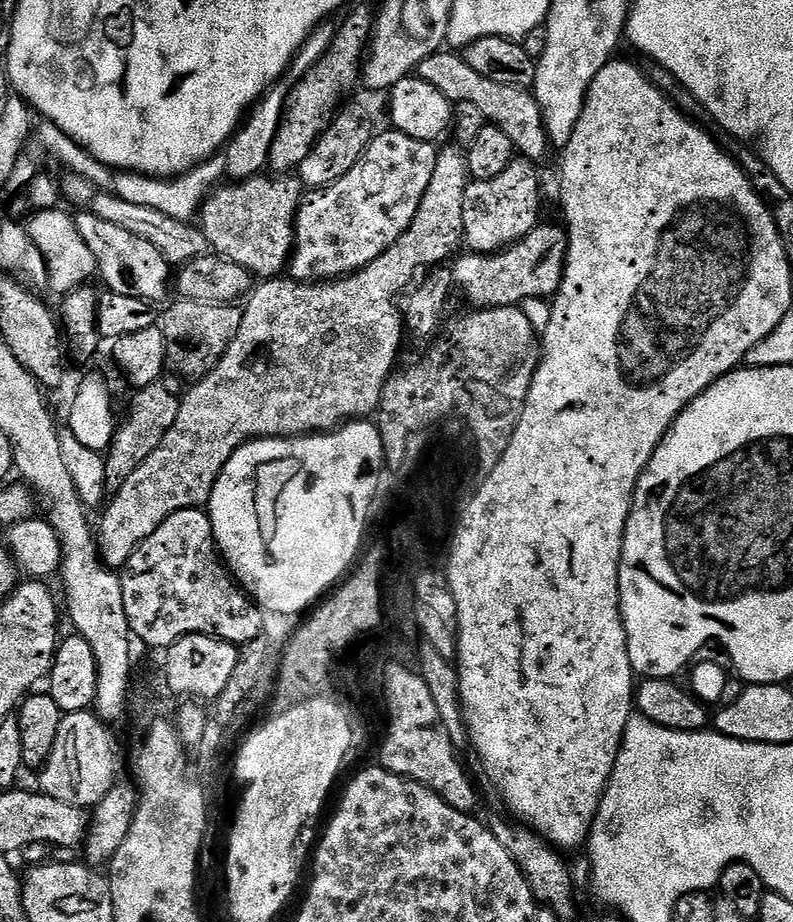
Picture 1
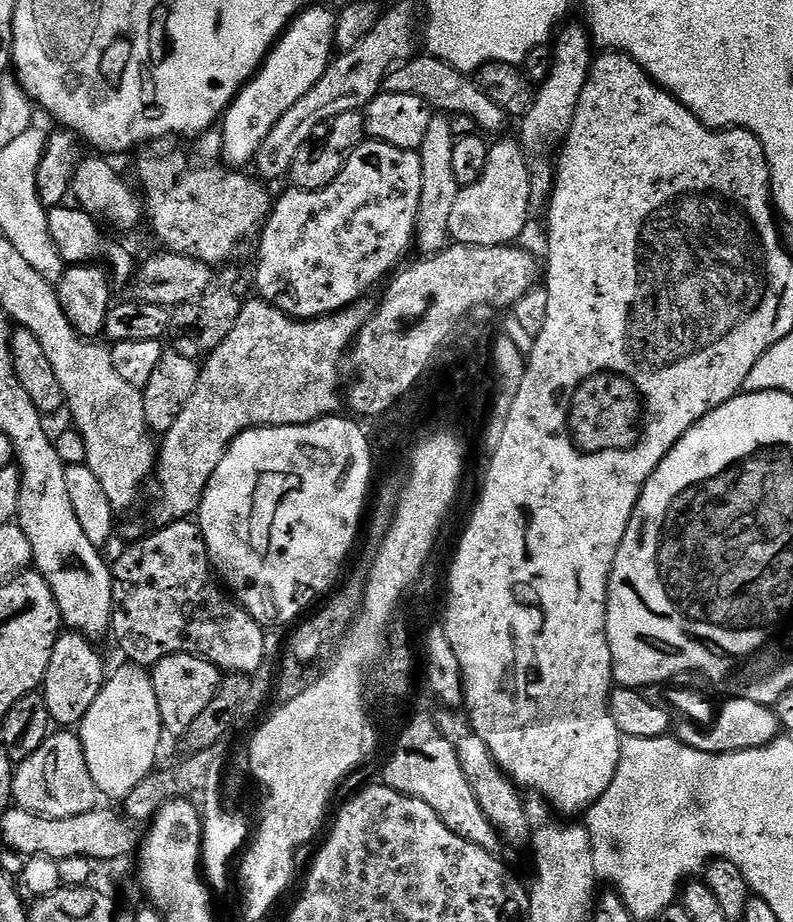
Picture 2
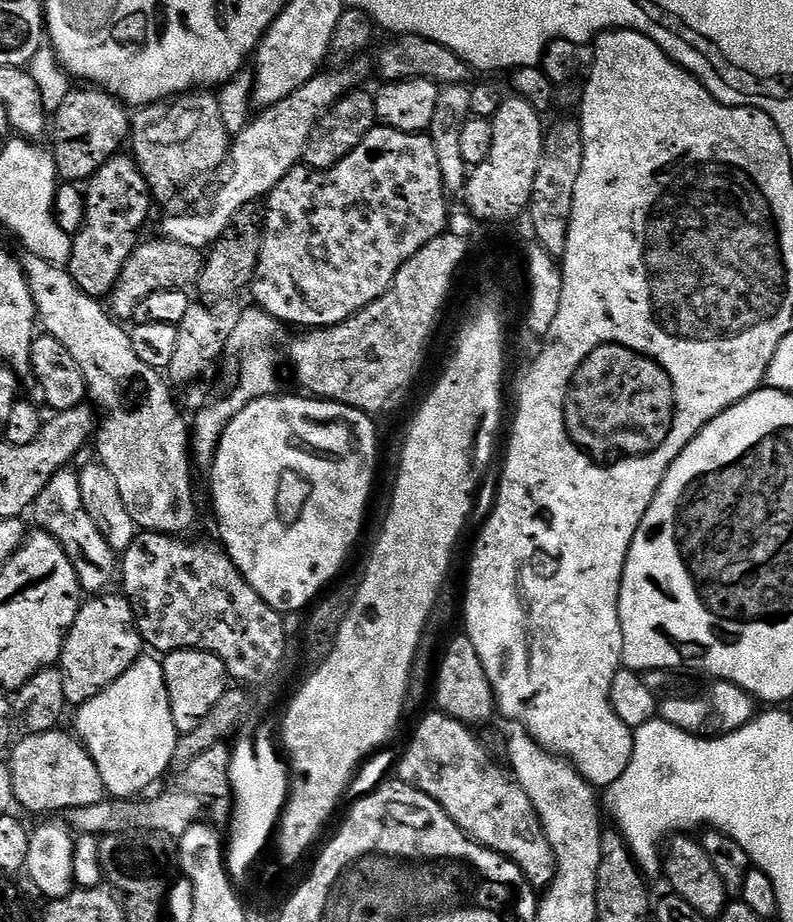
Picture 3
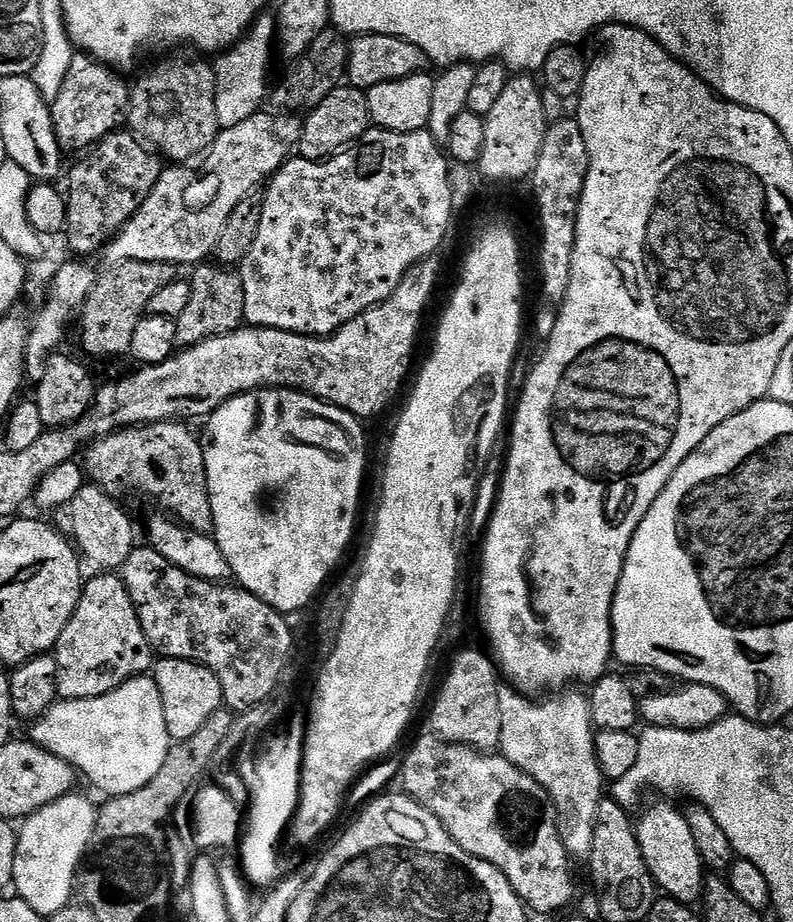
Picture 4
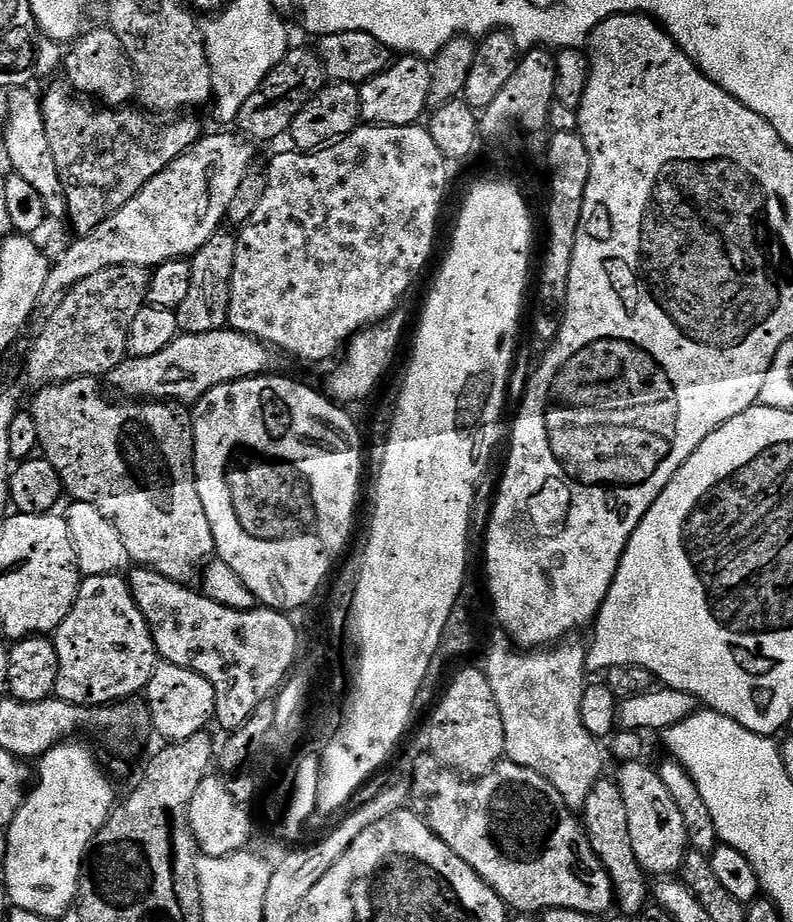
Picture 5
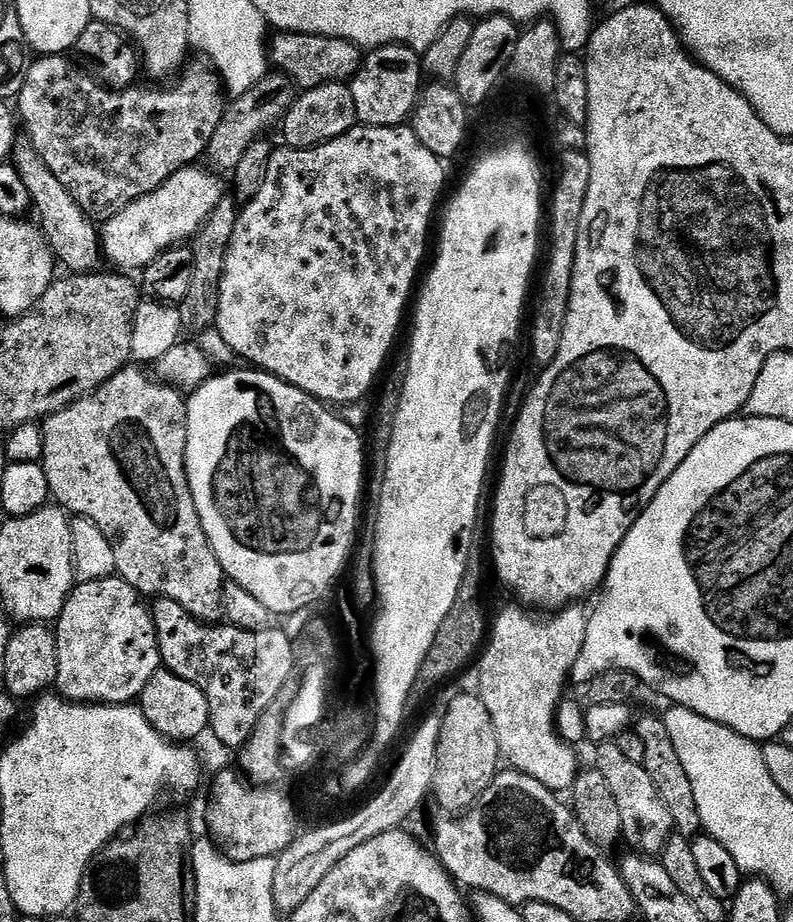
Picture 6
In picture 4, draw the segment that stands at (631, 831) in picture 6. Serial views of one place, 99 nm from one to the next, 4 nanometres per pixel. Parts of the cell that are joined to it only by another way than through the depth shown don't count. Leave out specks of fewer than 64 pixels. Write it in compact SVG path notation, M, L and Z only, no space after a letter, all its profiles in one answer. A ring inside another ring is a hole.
M660 798L657 804L650 805L641 814L640 820L638 816L635 821L638 846L642 846L646 870L650 870L657 889L665 897L692 906L703 897L706 867L699 856L697 843L690 832L685 813L664 800L667 799Z

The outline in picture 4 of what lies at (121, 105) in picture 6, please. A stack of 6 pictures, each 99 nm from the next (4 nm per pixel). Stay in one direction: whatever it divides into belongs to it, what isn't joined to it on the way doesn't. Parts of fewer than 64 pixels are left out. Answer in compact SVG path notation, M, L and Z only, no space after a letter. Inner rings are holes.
M121 130L111 132L105 140L99 140L92 145L79 157L80 161L68 172L68 190L66 189L66 199L68 213L65 216L66 237L68 239L68 251L80 258L92 258L92 256L101 251L104 245L112 237L130 222L134 214L150 198L150 190L158 182L162 171L162 160L151 147L145 146L139 136L135 136L131 130Z

